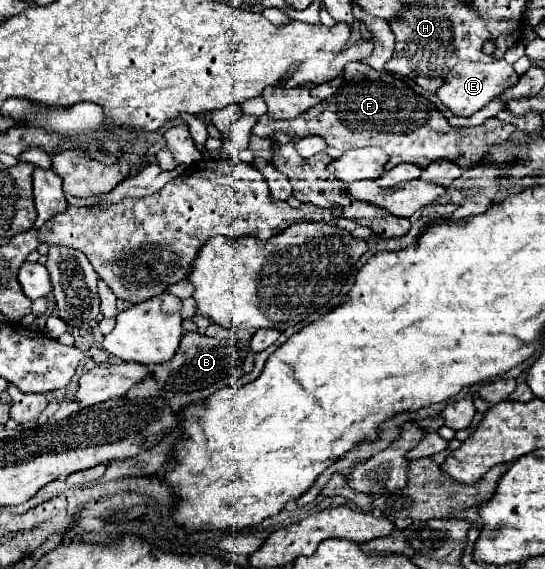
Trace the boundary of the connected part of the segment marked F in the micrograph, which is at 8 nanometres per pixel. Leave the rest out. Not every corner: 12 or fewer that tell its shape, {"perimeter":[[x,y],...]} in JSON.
{"perimeter":[[364,63],[334,97],[254,135],[376,145],[400,163],[472,167],[516,131],[450,127],[408,83]]}

